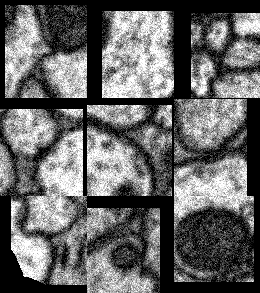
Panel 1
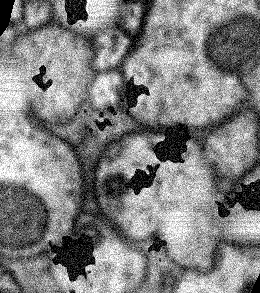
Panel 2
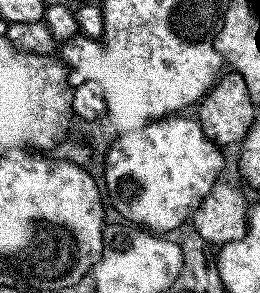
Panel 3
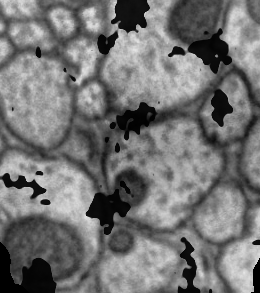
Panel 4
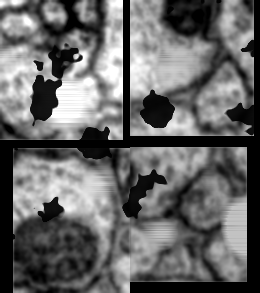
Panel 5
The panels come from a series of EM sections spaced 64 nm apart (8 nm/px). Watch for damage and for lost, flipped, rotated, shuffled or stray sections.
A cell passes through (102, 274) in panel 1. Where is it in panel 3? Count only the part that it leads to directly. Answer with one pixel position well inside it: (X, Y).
(135, 268)

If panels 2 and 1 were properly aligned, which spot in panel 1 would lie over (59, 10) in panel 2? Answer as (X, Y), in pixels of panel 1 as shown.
(258, 54)

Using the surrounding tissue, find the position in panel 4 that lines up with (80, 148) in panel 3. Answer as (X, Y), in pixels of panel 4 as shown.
(80, 148)

